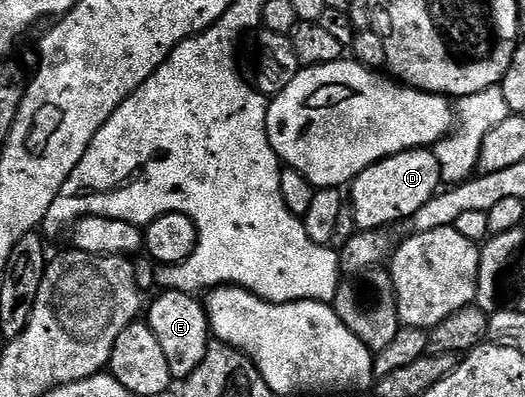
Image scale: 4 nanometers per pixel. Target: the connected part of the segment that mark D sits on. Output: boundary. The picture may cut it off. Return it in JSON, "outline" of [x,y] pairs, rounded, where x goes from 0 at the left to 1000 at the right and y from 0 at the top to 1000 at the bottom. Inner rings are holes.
{"outline":[[[800,373],[773,378],[739,398],[728,398],[703,423],[695,423],[676,446],[665,469],[665,539],[676,547],[676,559],[686,582],[728,582],[730,569],[752,559],[758,549],[789,552],[790,537],[817,504],[838,486],[840,423],[827,375]],[[669,479],[669,489],[667,489]]]}

